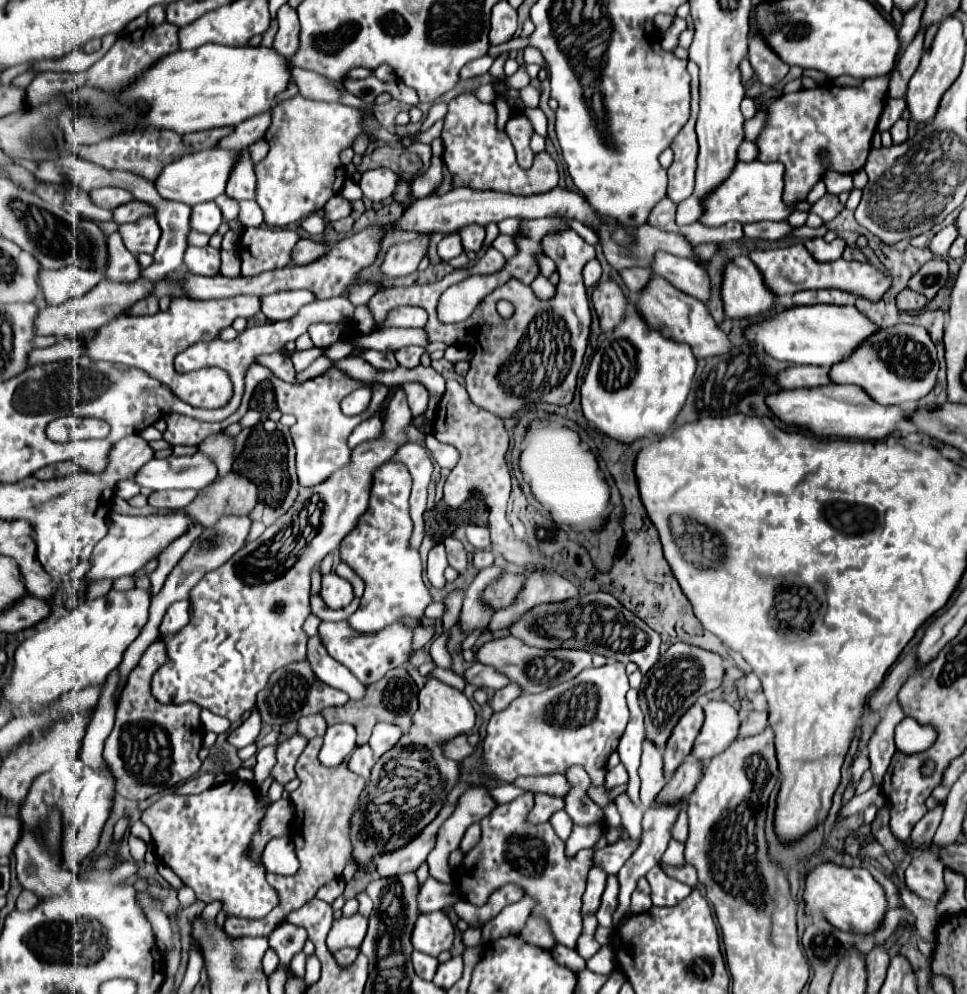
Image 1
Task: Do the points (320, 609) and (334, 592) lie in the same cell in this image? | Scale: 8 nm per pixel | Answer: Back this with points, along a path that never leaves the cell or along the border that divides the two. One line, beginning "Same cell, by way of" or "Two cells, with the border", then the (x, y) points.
Two cells, with the border (320, 594), (323, 597), (325, 604), (327, 604), (327, 606), (329, 606), (329, 608), (332, 609), (341, 609), (347, 607), (356, 598)

